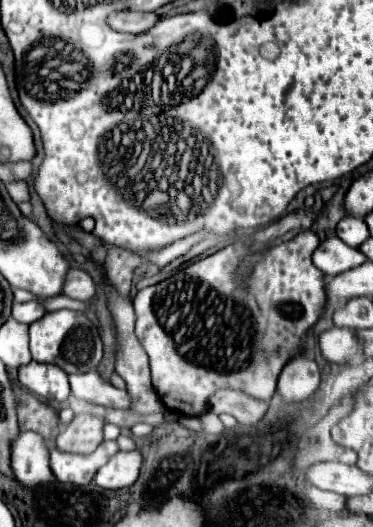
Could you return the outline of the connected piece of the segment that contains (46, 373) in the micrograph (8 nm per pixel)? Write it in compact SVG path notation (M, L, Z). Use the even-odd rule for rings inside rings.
M30 362L18 368L18 384L46 402L66 402L70 398L68 376L56 364Z

